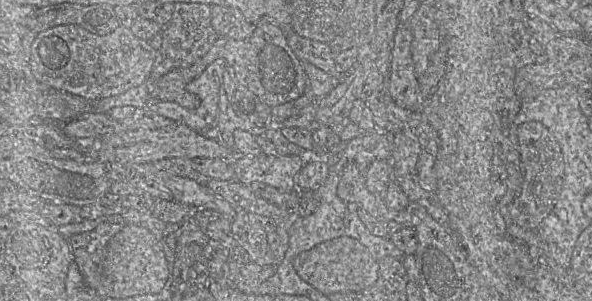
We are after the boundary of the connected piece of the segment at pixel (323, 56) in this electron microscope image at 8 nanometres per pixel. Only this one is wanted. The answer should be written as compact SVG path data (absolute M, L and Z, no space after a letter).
M294 30L287 32L287 40L300 61L310 62L335 77L344 75L336 63L337 54L332 52L329 44L302 37Z

